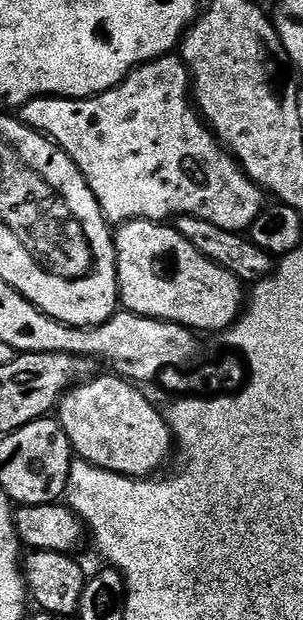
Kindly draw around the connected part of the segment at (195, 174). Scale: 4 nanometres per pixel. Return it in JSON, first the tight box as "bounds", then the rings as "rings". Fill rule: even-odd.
{"bounds":[18,55,266,233],"rings":[[[169,55],[160,57],[156,61],[150,61],[147,65],[141,65],[138,69],[133,69],[119,85],[112,89],[107,89],[105,93],[100,93],[97,97],[81,97],[73,99],[71,97],[35,97],[30,103],[26,103],[18,110],[21,121],[30,129],[36,129],[39,133],[52,138],[60,148],[70,155],[70,159],[82,171],[86,183],[90,187],[92,194],[98,199],[100,210],[104,217],[113,226],[119,227],[126,221],[159,221],[167,222],[169,219],[178,217],[197,217],[206,219],[206,223],[214,223],[214,227],[229,229],[235,233],[251,230],[254,219],[259,215],[260,210],[266,204],[266,194],[259,185],[255,185],[240,168],[239,161],[221,145],[215,133],[200,116],[193,98],[190,96],[190,74],[188,66],[184,64],[184,58],[180,55]]]}

